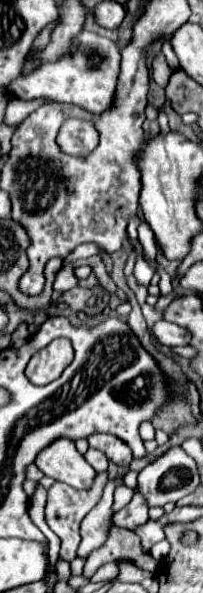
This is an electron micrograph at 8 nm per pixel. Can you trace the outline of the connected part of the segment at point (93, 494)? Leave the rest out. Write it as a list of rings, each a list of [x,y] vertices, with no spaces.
[[[101,472],[97,474],[93,486],[89,490],[75,490],[63,482],[55,482],[49,490],[47,490],[47,506],[45,506],[45,518],[49,528],[61,538],[61,550],[59,550],[59,558],[65,562],[71,562],[75,558],[75,552],[79,548],[81,542],[81,534],[79,534],[79,526],[81,520],[87,516],[87,512],[101,500],[105,482],[109,482],[109,474]]]

